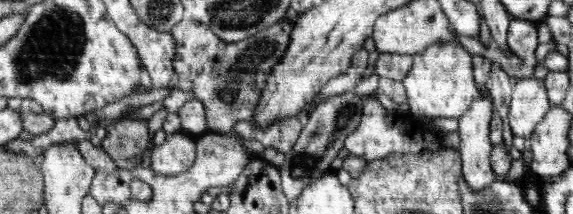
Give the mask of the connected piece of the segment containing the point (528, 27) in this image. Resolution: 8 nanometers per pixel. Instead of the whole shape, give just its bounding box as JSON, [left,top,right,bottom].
[506,17,539,59]

